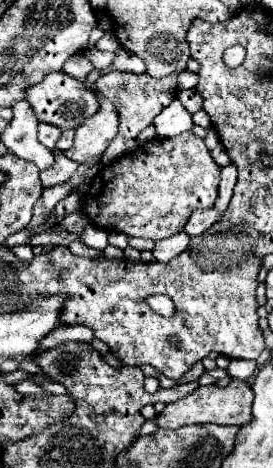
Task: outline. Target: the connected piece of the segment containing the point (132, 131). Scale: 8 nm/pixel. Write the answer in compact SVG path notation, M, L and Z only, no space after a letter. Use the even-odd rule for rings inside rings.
M107 72L97 80L99 92L103 96L107 96L119 110L119 136L115 136L115 140L109 144L109 148L103 154L103 164L115 162L115 158L119 158L125 152L125 142L131 138L137 138L137 134L141 130L145 130L147 126L153 124L153 118L171 104L171 100L177 96L177 76L165 76L165 78L151 78L149 74L131 74L131 72Z

